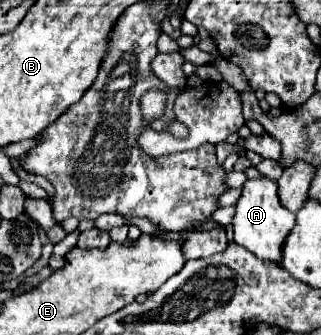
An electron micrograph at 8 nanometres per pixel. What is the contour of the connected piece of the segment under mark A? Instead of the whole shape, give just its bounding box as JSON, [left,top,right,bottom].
[232,178,296,264]

